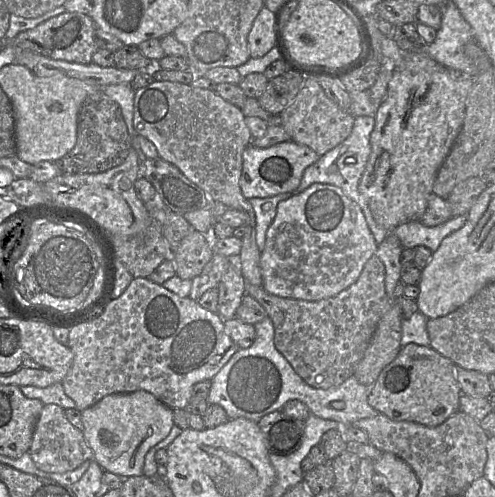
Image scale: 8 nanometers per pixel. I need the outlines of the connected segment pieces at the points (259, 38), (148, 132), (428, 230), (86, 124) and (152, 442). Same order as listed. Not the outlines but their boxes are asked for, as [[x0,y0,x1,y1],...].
[[248,6,277,58],[133,81,262,286],[389,215,467,253],[54,90,131,173],[81,390,174,479]]

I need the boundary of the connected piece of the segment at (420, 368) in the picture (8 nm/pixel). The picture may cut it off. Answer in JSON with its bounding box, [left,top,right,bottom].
[368,343,462,427]

